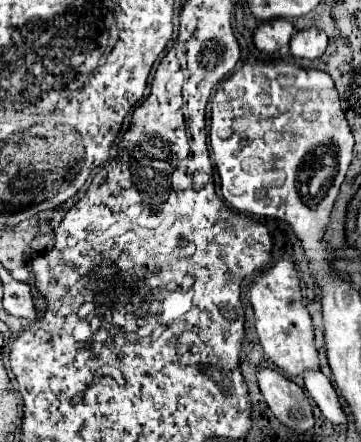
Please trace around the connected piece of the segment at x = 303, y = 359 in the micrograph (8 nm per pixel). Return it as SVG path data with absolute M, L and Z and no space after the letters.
M287 257L277 261L271 269L263 271L249 287L249 301L255 311L255 327L257 327L259 343L263 345L265 355L291 377L303 375L307 369L311 371L319 369L311 315L301 299L303 297L301 297L297 271L293 261Z

